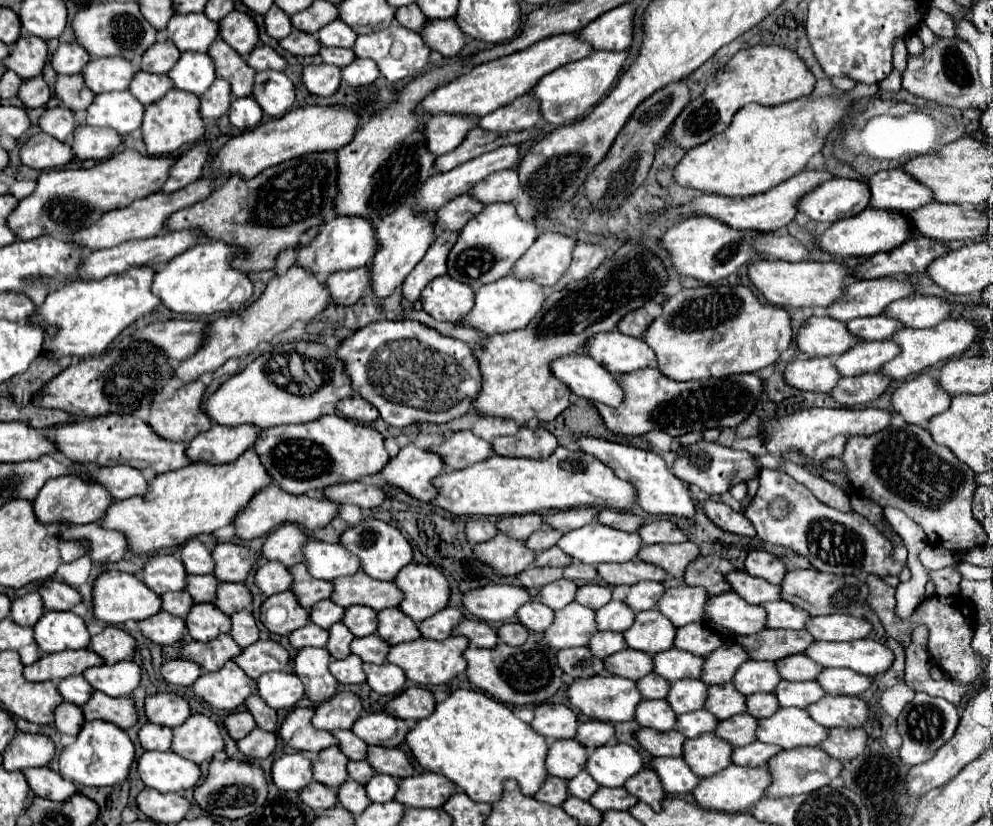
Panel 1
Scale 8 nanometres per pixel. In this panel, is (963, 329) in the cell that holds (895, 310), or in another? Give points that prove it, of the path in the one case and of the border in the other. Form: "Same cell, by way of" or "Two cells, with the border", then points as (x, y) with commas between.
Two cells, with the border (903, 327), (922, 329), (936, 326), (936, 324), (939, 324), (940, 322), (942, 322), (942, 320), (949, 319)

